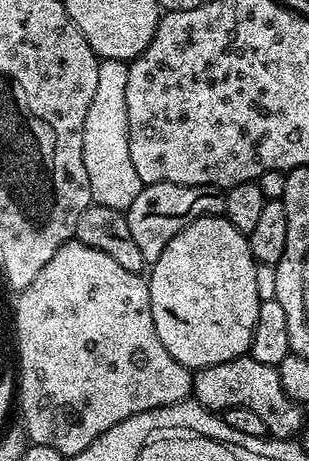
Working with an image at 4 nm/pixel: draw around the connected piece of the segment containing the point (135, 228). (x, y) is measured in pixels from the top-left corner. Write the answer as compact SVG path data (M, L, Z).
M156 183L143 185L142 190L132 199L129 209L125 210L128 227L132 230L132 239L140 246L140 255L148 263L160 259L160 251L168 247L168 239L188 223L201 217L217 217L224 214L225 192L215 185L177 185L176 183Z

